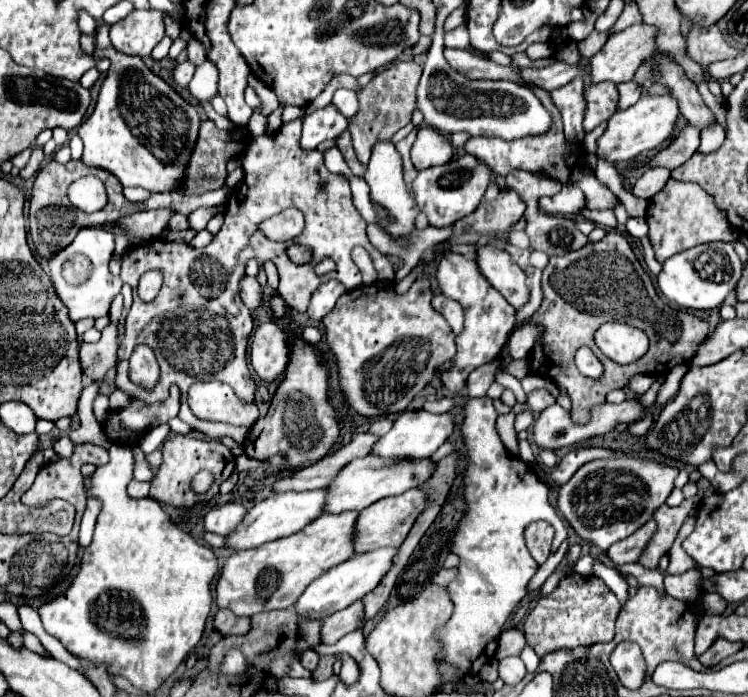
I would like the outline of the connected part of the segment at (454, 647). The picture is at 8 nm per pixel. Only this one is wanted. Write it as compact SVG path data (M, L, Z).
M490 397L466 399L462 403L462 411L464 411L464 419L460 423L460 439L464 443L464 449L466 449L464 455L468 459L468 465L462 471L464 473L466 511L458 523L454 537L448 543L450 553L458 555L460 563L456 567L458 569L456 579L450 581L446 587L448 595L454 603L454 613L440 629L436 629L436 639L442 643L442 649L440 649L436 659L440 663L448 663L448 665L460 669L462 675L476 675L494 657L496 647L498 647L498 639L502 635L506 621L510 619L516 605L526 597L530 579L538 571L538 563L534 561L534 557L530 555L530 551L526 547L524 529L532 521L549 523L554 527L554 539L556 539L556 547L559 548L566 539L566 525L564 525L564 521L556 509L552 507L548 498L550 489L548 485L544 485L538 479L534 467L524 463L520 457L510 455L506 451L504 443L500 441L496 427L494 427L498 413L492 407L492 399Z

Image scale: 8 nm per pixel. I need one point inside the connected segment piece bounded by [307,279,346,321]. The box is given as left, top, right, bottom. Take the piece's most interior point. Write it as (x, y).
(326, 295)

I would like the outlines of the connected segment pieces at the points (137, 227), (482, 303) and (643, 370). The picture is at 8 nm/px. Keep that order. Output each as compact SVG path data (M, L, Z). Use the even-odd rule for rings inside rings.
M154 209L154 211L140 211L136 215L124 217L120 221L120 227L130 229L130 241L132 237L142 237L142 235L160 235L172 217L172 209Z
M446 253L440 259L438 271L436 271L436 279L440 285L440 291L444 295L448 295L450 299L456 299L462 303L464 307L464 329L456 335L456 355L454 355L454 365L452 369L448 369L448 373L442 373L442 385L450 391L450 393L460 393L466 387L468 375L484 365L484 363L492 363L502 347L508 341L508 335L514 329L514 309L512 305L508 305L508 301L482 277L476 261L466 259L462 255L456 253Z
M610 231L602 241L598 243L590 243L590 245L584 245L584 249L578 249L578 251L572 251L572 253L566 253L562 257L550 257L546 269L544 269L544 275L542 275L542 291L544 291L544 299L542 299L542 305L540 309L534 313L534 319L540 321L544 325L544 335L542 339L534 345L532 353L530 353L530 373L538 373L538 375L544 375L546 379L554 381L560 389L568 391L571 399L571 417L574 421L586 421L588 419L588 409L596 403L602 403L606 399L606 393L612 391L612 389L626 389L628 387L628 381L634 377L634 375L660 375L660 373L668 373L674 365L680 365L680 363L688 363L692 359L692 355L696 353L696 345L706 339L706 335L710 333L710 325L706 319L702 319L700 315L692 315L684 309L672 309L670 305L666 305L654 285L652 285L652 279L648 277L648 273L642 269L642 265L638 263L630 243L626 237L622 237L620 233L616 231ZM608 321L618 321L618 323L628 323L628 325L634 325L638 329L644 329L644 333L648 335L650 339L650 349L648 353L638 359L636 363L630 363L630 365L620 365L620 363L614 363L612 359L606 359L606 355L602 355L602 351L596 347L594 343L594 331L602 325L602 323L608 323ZM582 347L590 347L598 357L600 361L604 363L606 367L606 373L604 373L604 379L602 381L594 381L594 379L588 379L584 375L580 375L580 371L576 369L576 363L574 363L574 353Z

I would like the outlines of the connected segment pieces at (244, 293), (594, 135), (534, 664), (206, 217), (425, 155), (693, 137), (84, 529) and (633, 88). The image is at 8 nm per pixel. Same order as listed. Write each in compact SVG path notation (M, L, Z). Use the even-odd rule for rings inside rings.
M250 275L242 277L242 281L240 281L240 297L252 311L262 303L262 291L260 289L262 287L260 287L256 277L250 277Z
M604 122L600 124L598 127L596 127L593 131L585 135L583 147L586 148L585 150L587 152L596 154L597 151L596 141L598 140L598 137L600 137L600 135L604 133L606 127L607 122Z
M526 645L526 647L522 649L522 653L520 653L520 659L524 662L529 673L536 673L536 669L540 663L540 658L536 653L534 653L534 649L532 649L532 647L528 647L528 645Z
M214 205L212 209L206 209L206 207L196 209L194 213L190 213L190 227L196 229L196 231L206 229L208 221L210 221L214 215L218 215L218 213L224 213L224 209L226 209L226 205L218 205L218 207Z
M424 125L418 131L418 137L412 147L412 163L416 169L444 165L452 161L452 157L454 157L454 149L444 133L436 133L436 129L428 129L428 125Z
M688 121L684 123L682 131L678 133L678 137L664 149L660 149L654 157L650 157L646 161L648 167L664 167L674 171L676 167L684 165L696 151L700 145L700 129L696 129L694 125L690 125Z
M90 499L88 505L86 505L86 511L84 511L84 517L82 517L82 527L80 527L80 535L78 535L78 545L82 549L86 549L92 541L94 533L94 523L96 523L96 517L98 517L98 509L100 507L100 501L94 501Z
M636 81L620 83L620 85L618 85L618 91L620 91L618 109L626 109L626 107L634 105L634 103L638 101L638 97L642 95L642 89L640 89L640 85L636 85Z

